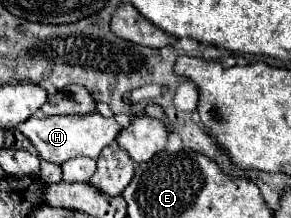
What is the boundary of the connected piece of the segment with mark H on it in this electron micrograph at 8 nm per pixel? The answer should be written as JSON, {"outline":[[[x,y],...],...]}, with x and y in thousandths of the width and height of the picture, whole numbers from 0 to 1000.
{"outline":[[[337,518],[234,528],[234,537],[151,537],[151,546],[137,546],[131,528],[110,528],[82,564],[69,564],[62,592],[117,665],[137,729],[213,757],[220,739],[234,739],[247,720],[268,720],[268,711],[330,729],[337,702],[351,693],[351,674],[392,656],[392,638],[405,628],[412,573],[392,555],[392,537],[357,546]]]}

